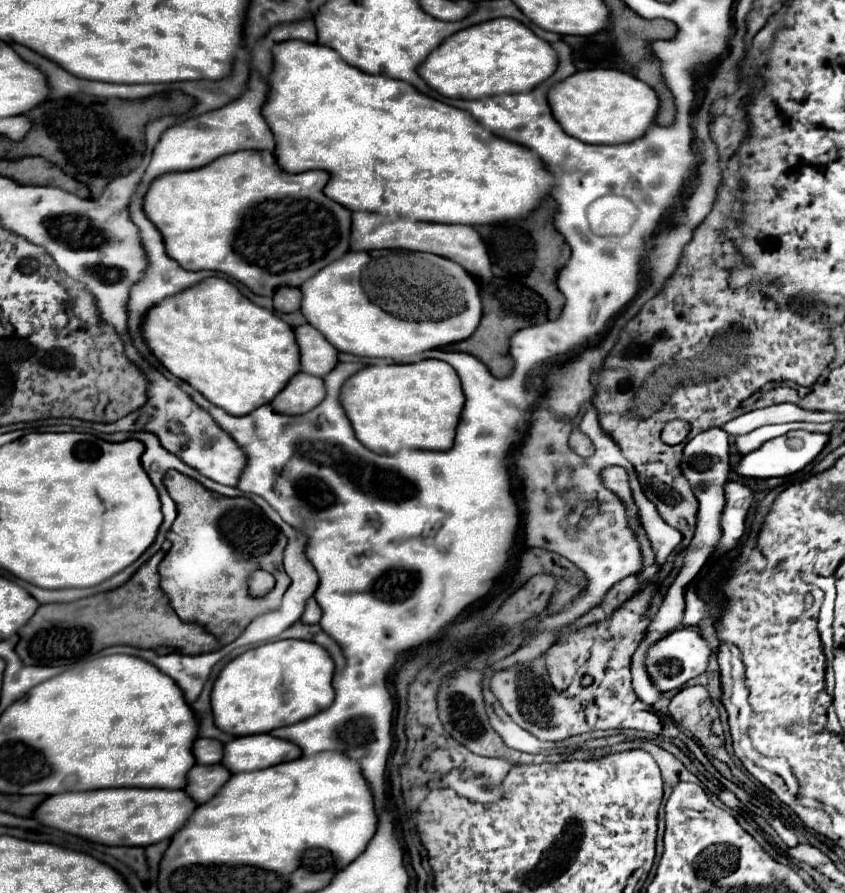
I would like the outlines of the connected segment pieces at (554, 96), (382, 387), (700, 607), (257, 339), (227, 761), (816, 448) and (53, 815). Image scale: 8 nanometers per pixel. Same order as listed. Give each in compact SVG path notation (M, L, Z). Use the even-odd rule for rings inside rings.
M617 69L577 71L549 89L549 107L561 127L575 139L593 145L615 145L639 139L655 123L659 99L653 89Z
M423 359L407 365L369 365L355 375L351 375L339 393L339 403L345 409L351 427L357 439L375 453L393 455L401 449L429 449L429 451L447 451L453 447L455 427L459 423L461 407L463 407L463 391L461 381L453 367L445 361Z
M689 587L685 591L685 615L683 615L683 625L685 627L691 627L691 625L697 625L703 617L705 617L705 611L707 611L707 605L699 599L699 595Z
M221 277L203 279L197 287L157 303L141 323L141 335L169 373L233 415L247 415L269 403L299 373L293 329L273 311L251 303Z
M247 735L225 743L225 759L221 759L221 765L231 773L241 773L265 769L299 757L301 749L285 739L277 739L273 735Z
M789 431L777 439L771 439L763 443L757 451L751 451L745 455L739 465L735 467L737 475L741 477L753 477L753 479L769 479L769 477L785 477L801 471L805 465L809 465L825 447L829 441L829 435L825 433L807 433L807 431Z
M97 789L71 791L47 797L33 813L41 825L77 835L101 845L147 847L163 839L171 839L191 817L197 803L185 791L169 789Z

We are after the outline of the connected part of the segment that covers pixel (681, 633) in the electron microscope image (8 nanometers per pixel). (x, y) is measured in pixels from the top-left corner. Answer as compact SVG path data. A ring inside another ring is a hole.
M675 629L669 635L665 635L663 639L659 639L657 643L653 643L653 647L649 647L649 651L645 653L645 665L649 671L649 679L653 685L657 685L657 689L661 693L671 691L671 689L681 689L689 679L701 675L707 669L707 661L709 661L709 645L705 643L705 639L695 633L693 629Z

